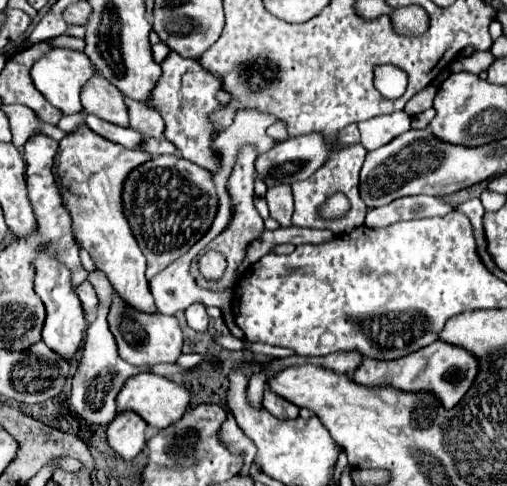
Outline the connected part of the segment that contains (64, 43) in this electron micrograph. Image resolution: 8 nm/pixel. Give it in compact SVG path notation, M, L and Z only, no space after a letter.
M62 35L56 37L55 39L50 39L47 42L51 43L54 47L66 47L70 49L75 49L75 51L83 51L83 49L85 49L85 41L77 37Z

